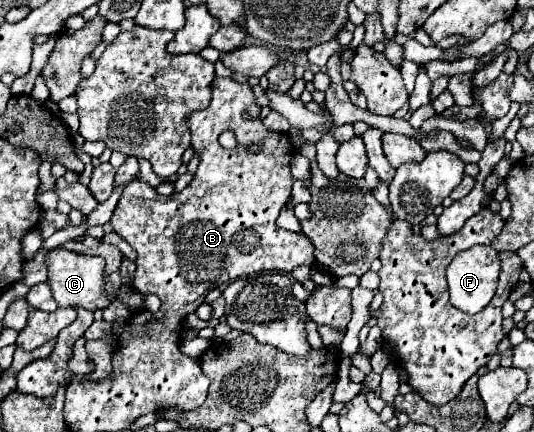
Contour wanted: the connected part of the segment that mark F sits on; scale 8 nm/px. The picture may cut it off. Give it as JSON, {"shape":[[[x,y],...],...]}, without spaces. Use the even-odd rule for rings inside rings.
{"shape":[[[475,245],[463,253],[459,253],[446,269],[446,278],[451,303],[463,313],[479,313],[488,305],[497,289],[501,271],[499,253],[491,245]]]}

